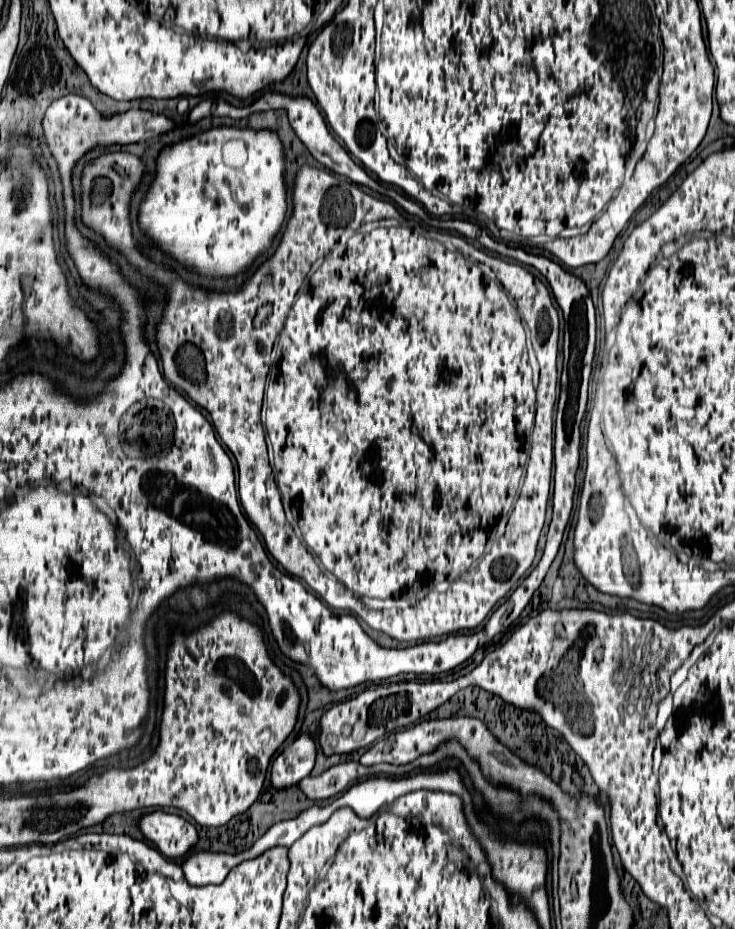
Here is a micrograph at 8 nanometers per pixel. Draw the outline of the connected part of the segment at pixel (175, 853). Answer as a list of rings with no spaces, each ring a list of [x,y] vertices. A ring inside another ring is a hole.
[[[163,811],[145,813],[139,817],[137,827],[145,839],[149,839],[165,857],[171,859],[183,857],[197,843],[195,827],[179,815]]]

